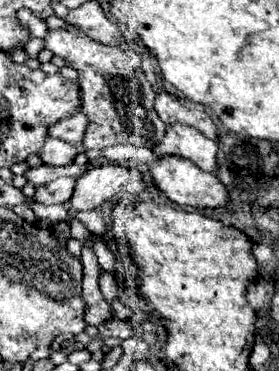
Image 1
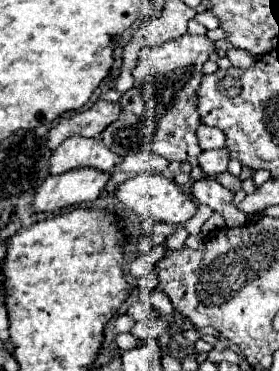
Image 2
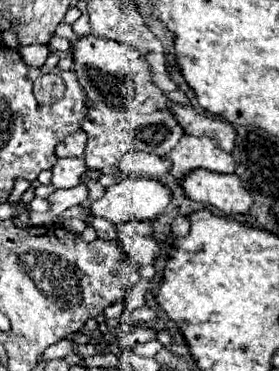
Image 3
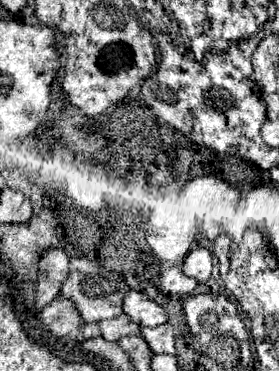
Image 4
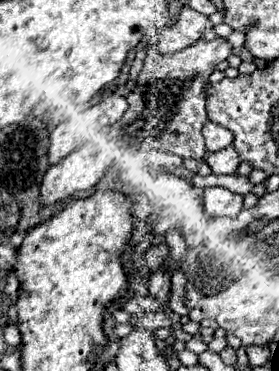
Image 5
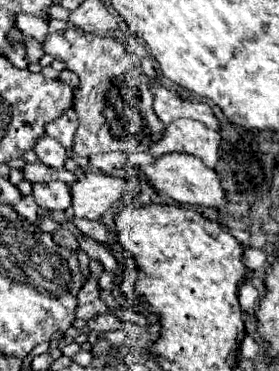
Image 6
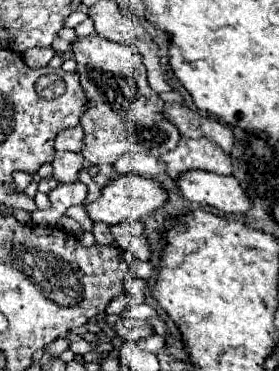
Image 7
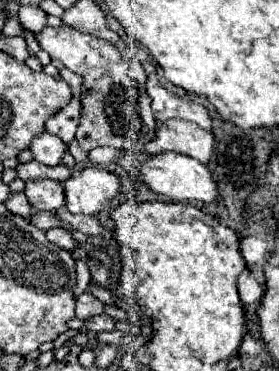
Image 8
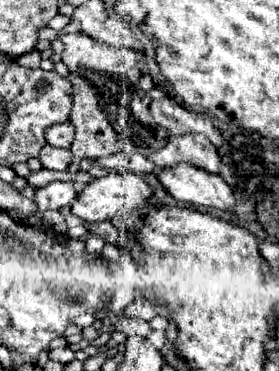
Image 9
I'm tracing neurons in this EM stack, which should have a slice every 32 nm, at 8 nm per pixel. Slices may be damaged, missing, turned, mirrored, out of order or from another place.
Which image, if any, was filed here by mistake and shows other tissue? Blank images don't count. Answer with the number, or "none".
4

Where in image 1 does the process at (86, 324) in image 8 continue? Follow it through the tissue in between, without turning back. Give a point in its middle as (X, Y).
(120, 330)

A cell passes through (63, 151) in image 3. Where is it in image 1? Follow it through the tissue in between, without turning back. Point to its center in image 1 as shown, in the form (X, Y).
(71, 128)

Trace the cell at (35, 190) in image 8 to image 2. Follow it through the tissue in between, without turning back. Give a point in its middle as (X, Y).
(208, 192)

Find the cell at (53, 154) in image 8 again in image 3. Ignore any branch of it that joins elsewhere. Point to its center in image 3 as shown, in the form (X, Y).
(68, 172)

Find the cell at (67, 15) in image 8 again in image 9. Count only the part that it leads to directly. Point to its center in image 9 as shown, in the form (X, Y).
(108, 30)

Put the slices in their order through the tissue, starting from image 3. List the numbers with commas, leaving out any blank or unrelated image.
3, 7, 2, 9, 5, 1, 6, 8

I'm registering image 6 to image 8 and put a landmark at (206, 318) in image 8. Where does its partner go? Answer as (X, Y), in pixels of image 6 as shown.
(206, 318)

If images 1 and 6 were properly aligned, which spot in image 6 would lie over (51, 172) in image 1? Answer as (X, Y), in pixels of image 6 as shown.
(51, 174)

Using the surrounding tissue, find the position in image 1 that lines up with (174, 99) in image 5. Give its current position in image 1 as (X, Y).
(115, 94)

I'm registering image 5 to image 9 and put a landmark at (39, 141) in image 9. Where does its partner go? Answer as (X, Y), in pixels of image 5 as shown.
(236, 146)

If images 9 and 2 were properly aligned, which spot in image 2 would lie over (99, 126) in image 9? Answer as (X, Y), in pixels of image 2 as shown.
(172, 126)

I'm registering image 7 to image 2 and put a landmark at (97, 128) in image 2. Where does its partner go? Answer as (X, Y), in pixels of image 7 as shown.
(181, 128)

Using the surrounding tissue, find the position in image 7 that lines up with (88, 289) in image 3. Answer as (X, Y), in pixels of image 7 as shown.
(89, 288)

